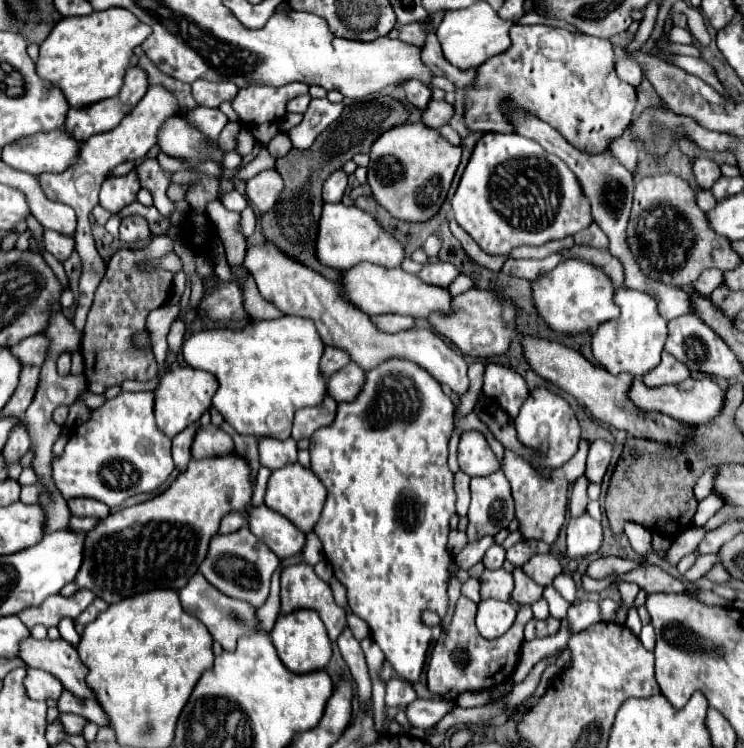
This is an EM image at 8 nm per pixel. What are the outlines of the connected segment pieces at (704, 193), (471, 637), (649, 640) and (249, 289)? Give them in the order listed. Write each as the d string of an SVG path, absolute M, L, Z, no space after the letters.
M707 189L697 191L695 197L697 197L697 205L699 205L703 211L709 211L709 209L715 205L715 197L713 197L711 191L707 191Z
M461 597L455 605L455 613L449 627L445 629L443 637L439 637L439 641L435 643L427 665L427 689L433 695L443 695L445 691L457 691L457 693L485 691L511 679L519 659L519 649L523 643L523 627L529 619L533 619L531 607L521 606L511 629L495 641L487 641L479 635L475 627L475 611L477 611L477 605L471 599Z
M645 625L645 627L643 627L639 639L641 639L643 647L647 647L647 651L653 651L653 647L655 647L655 631L653 631L651 625Z
M251 275L239 279L239 283L241 283L241 293L243 293L243 307L245 307L245 311L253 319L275 319L277 315L279 317L283 315L273 305L269 305L269 303L263 301L263 297L259 295L257 285L255 285L255 281L253 281Z

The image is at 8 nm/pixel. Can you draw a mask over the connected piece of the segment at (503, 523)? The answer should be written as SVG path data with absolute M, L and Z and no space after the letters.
M503 471L489 477L471 479L471 505L467 539L477 541L485 535L497 535L513 521L513 497Z

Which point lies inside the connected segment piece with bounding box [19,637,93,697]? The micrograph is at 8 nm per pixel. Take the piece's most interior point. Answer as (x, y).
(57, 657)

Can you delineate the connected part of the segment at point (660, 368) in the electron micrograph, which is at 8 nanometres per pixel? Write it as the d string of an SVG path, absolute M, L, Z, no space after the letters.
M663 351L661 363L647 375L643 375L643 383L647 383L647 387L661 387L667 383L683 383L687 377L689 369L683 363L679 363L673 355Z

